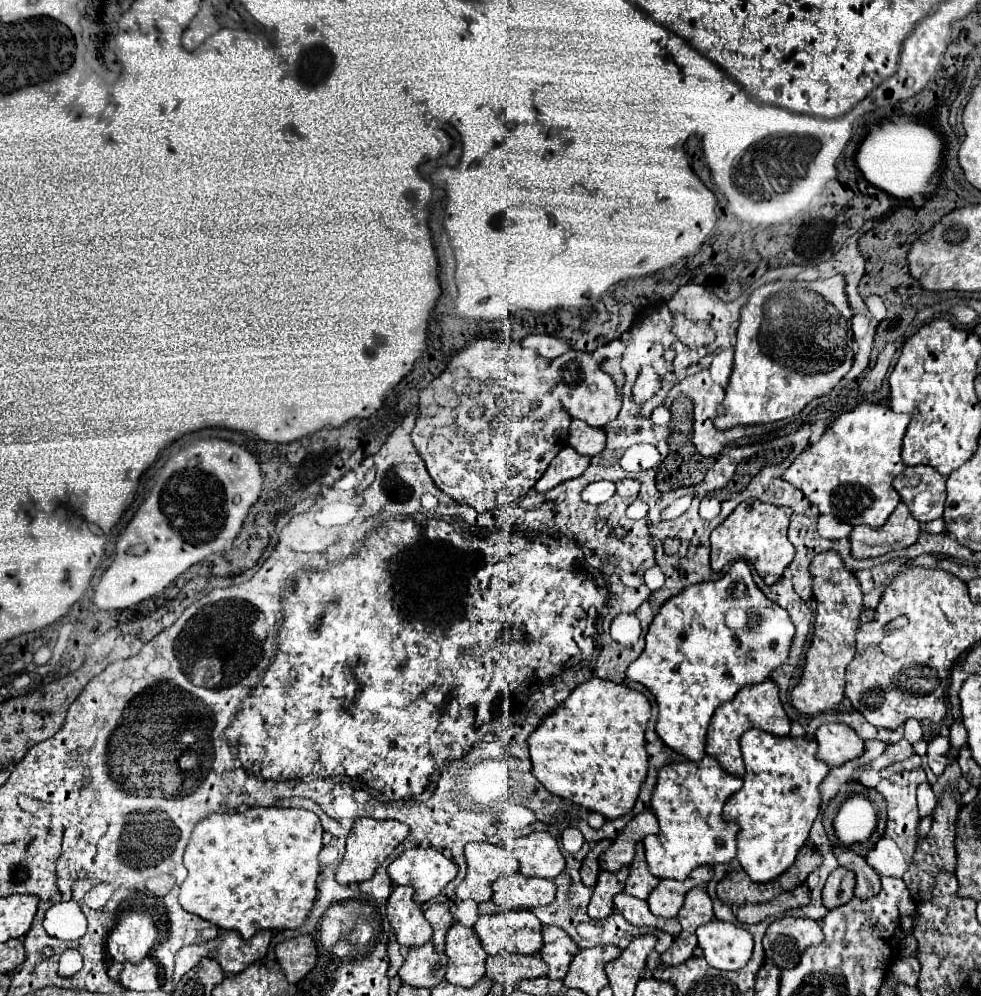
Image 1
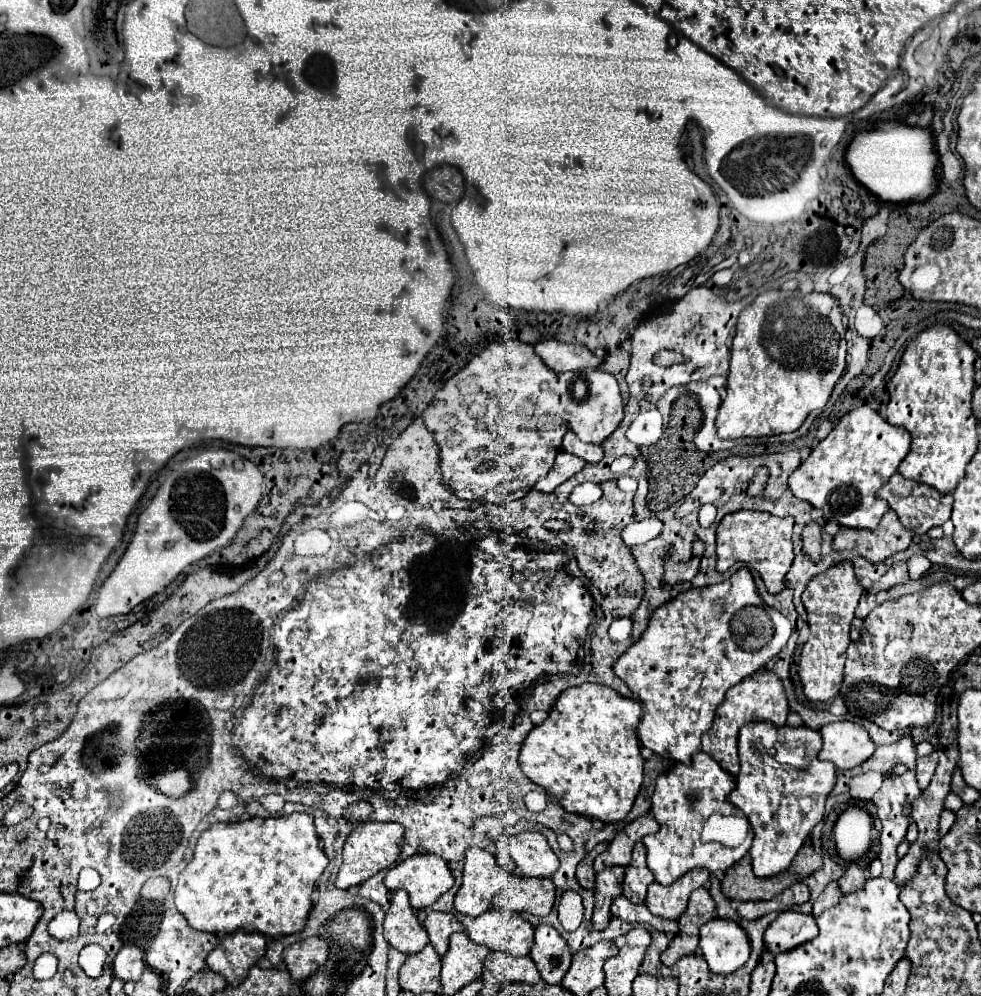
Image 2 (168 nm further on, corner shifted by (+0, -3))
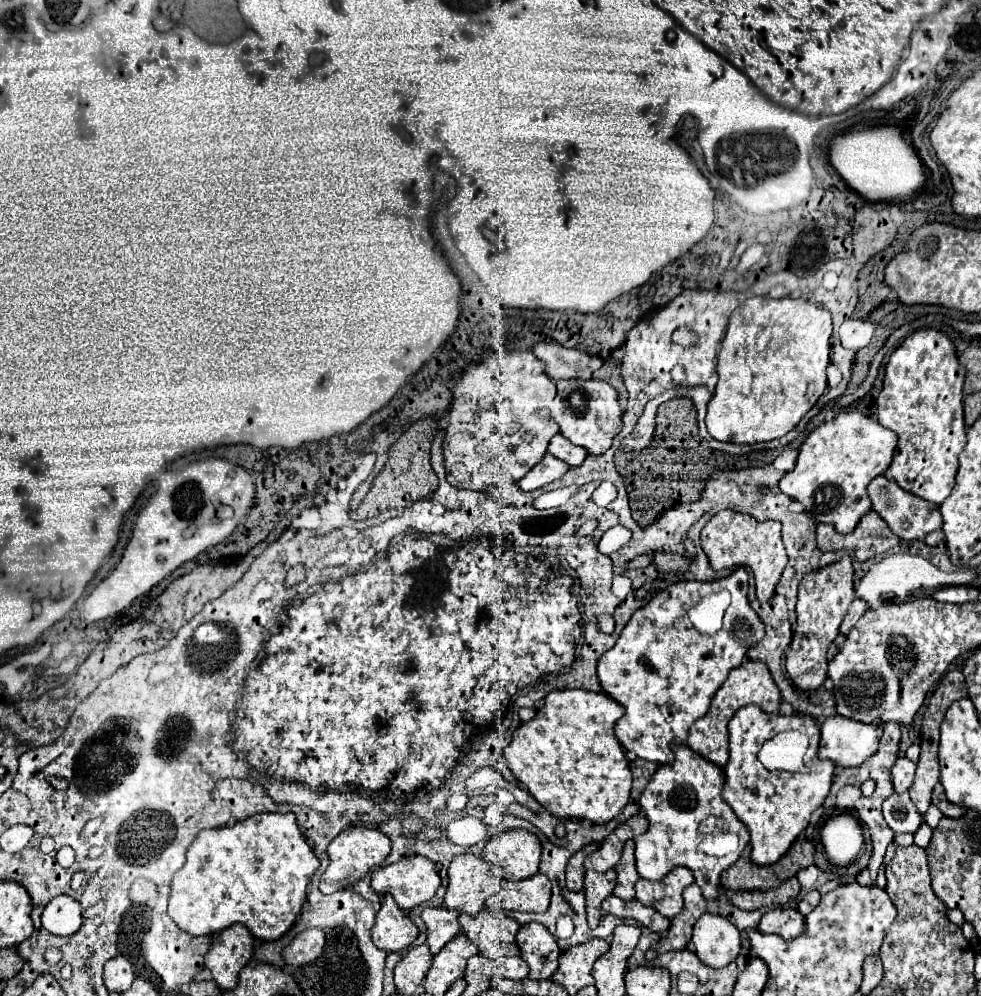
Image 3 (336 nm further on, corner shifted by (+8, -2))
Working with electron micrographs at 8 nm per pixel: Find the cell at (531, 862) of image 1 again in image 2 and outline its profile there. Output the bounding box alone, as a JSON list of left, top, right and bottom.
[508,833,560,877]

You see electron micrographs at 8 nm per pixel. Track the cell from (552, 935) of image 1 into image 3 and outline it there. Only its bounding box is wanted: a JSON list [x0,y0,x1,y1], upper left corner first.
[518,922,560,980]

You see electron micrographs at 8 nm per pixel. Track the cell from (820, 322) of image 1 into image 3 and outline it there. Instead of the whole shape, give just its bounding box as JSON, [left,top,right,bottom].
[706,296,832,444]

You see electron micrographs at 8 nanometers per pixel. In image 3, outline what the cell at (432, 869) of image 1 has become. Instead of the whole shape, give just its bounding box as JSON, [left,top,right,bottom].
[372,856,440,910]

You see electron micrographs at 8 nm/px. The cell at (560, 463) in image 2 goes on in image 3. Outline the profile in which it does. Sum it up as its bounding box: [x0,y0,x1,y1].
[516,454,568,490]

